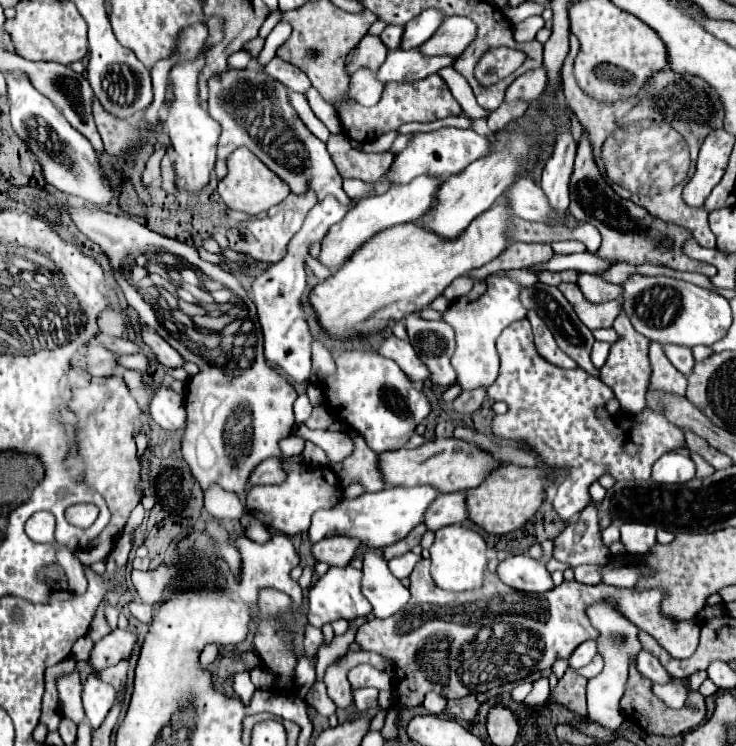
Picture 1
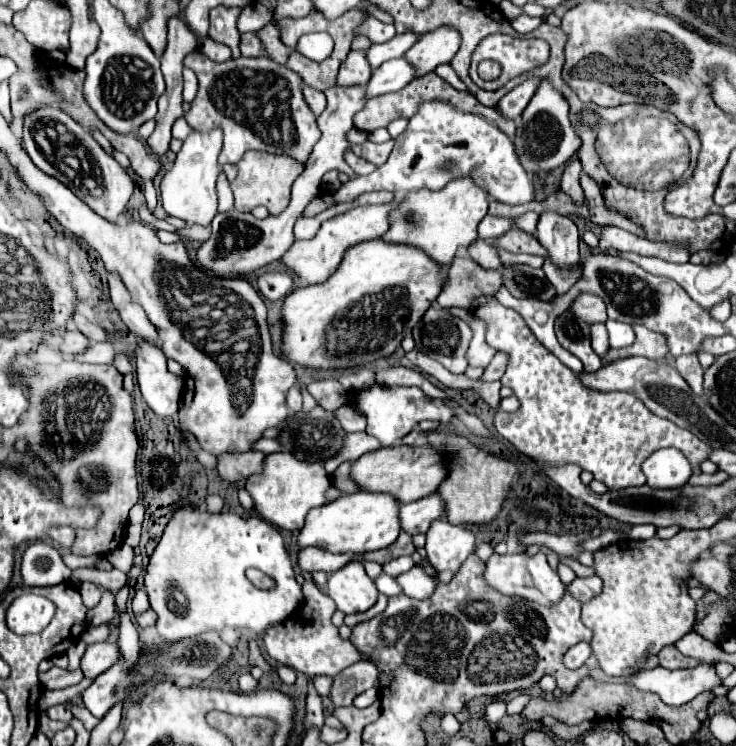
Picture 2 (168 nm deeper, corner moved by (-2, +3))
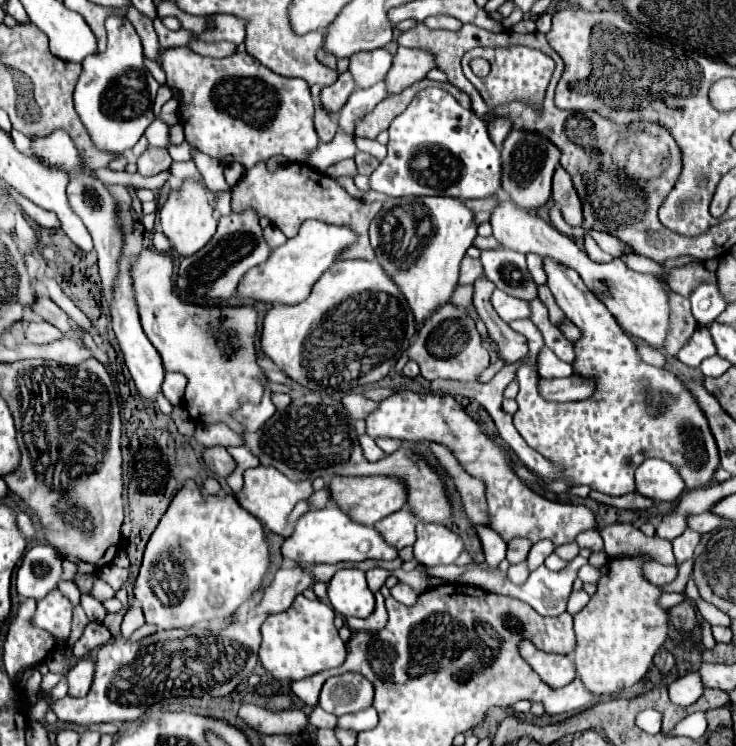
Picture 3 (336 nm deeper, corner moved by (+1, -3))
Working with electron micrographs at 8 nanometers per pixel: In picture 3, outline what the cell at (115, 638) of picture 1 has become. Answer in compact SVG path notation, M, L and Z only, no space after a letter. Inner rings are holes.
M88 658L78 660L78 664L72 666L70 672L66 674L66 678L68 678L68 696L84 696L90 690L92 672L94 672L94 662L90 662Z

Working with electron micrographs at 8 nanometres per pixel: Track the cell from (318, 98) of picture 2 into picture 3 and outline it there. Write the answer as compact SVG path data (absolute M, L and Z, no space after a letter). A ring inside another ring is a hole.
M316 106L316 114L314 114L314 124L316 124L316 132L318 138L322 142L330 142L338 130L338 122L336 116L328 116L328 112L324 112L322 108Z

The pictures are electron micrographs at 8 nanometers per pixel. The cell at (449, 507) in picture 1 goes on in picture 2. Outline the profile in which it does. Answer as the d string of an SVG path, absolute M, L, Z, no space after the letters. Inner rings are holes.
M431 494L421 500L407 502L403 504L403 510L401 510L403 530L411 536L425 534L433 520L443 518L443 512L445 512L445 502L439 494Z

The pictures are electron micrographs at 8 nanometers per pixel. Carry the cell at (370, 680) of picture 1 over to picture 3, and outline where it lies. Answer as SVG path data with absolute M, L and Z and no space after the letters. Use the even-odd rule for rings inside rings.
M346 672L340 676L332 676L324 682L318 704L326 712L334 716L342 716L370 708L372 696L374 696L374 688L362 674Z

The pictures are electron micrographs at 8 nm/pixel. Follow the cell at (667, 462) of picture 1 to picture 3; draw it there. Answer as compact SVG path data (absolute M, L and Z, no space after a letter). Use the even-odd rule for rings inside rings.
M648 458L638 466L634 484L636 492L656 502L674 502L684 490L684 480L680 474L672 468L672 464L660 458Z

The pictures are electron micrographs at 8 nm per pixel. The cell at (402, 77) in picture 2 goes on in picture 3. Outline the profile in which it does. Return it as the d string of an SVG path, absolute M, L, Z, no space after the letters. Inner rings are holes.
M378 82L370 88L354 90L338 116L338 126L342 128L342 132L348 136L354 136L356 122L362 120L384 98L386 98L386 84L384 82Z

